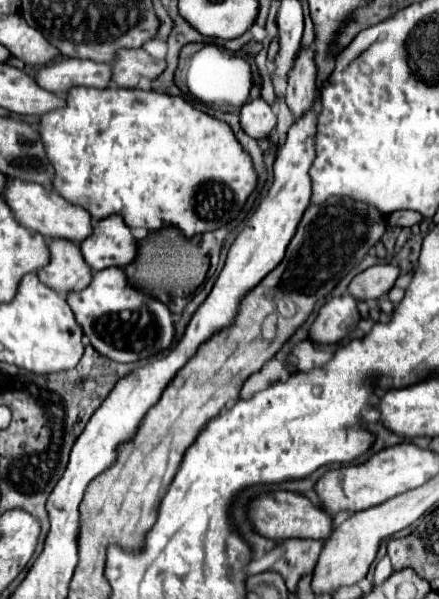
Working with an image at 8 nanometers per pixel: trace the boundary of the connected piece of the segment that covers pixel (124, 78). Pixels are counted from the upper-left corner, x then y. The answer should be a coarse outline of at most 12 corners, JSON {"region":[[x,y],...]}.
{"region":[[121,49],[113,61],[113,83],[137,87],[153,81],[165,61],[145,49]]}

